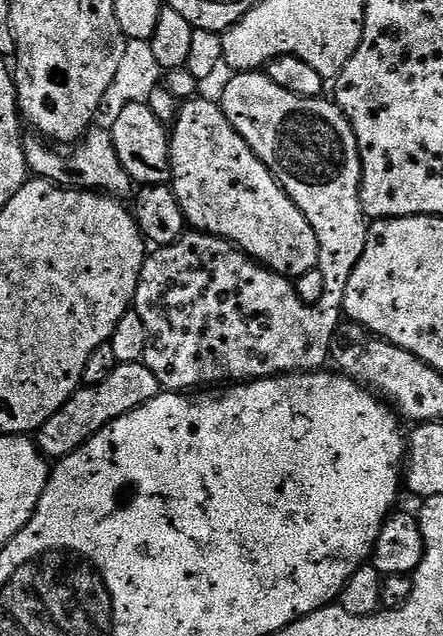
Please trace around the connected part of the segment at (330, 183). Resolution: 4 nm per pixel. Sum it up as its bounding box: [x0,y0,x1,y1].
[220,71,368,279]

